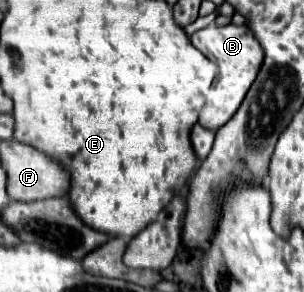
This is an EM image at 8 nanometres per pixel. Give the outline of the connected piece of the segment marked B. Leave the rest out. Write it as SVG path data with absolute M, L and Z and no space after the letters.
M210 24L210 26L194 32L190 36L190 40L206 58L214 60L218 64L218 70L220 70L216 82L212 84L212 88L206 96L206 104L204 104L200 118L198 118L198 122L204 128L218 130L222 124L226 124L234 116L234 112L242 104L242 98L246 96L248 88L252 86L252 82L260 70L264 52L258 46L256 38L250 34L248 26L236 26L236 24L228 24L228 26Z

